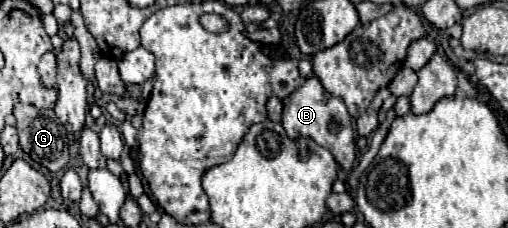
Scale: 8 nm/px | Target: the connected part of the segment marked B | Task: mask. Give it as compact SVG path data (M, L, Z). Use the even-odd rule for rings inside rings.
M316 76L304 80L304 84L290 96L290 100L284 104L284 116L282 116L282 126L286 134L292 140L298 138L312 138L316 144L322 148L330 150L336 162L344 172L352 172L354 162L356 162L356 142L354 142L354 126L352 126L352 116L346 110L346 104L342 98L332 98L328 94L320 80Z

